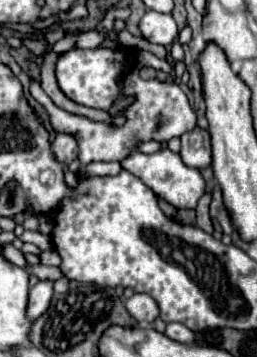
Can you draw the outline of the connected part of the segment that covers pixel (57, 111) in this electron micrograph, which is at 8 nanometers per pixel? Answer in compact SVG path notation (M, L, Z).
M132 69L130 75L126 77L124 93L126 95L132 93L136 97L136 101L124 111L128 121L122 127L110 127L106 123L96 123L96 121L72 115L72 113L56 107L50 101L50 97L42 91L38 81L32 81L30 93L46 109L46 113L50 115L50 125L52 125L54 133L74 135L74 139L76 139L76 143L80 147L80 161L82 161L82 165L92 163L92 161L122 161L124 157L130 155L130 151L134 149L134 145L138 141L156 139L160 143L166 143L172 137L180 137L182 133L192 131L196 127L196 115L194 115L186 95L184 95L184 91L176 83L160 83L158 79L144 81L138 75L138 69Z

